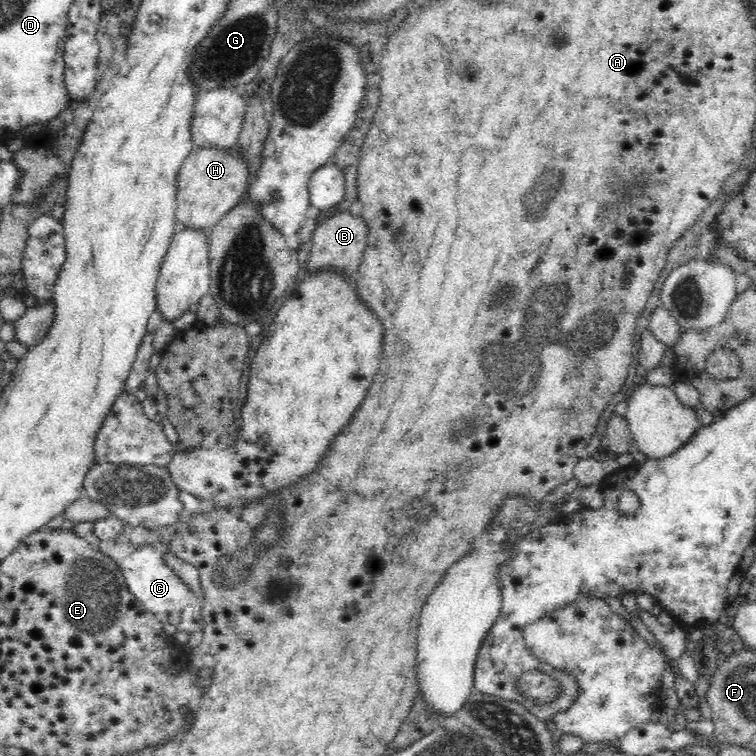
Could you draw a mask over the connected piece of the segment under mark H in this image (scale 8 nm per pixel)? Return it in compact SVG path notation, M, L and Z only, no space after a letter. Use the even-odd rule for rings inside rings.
M238 145L224 148L198 146L184 159L178 174L177 225L212 231L223 216L240 204L251 173Z

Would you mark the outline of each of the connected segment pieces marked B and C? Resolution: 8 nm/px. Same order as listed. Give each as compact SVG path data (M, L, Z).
M342 211L325 218L317 224L313 231L313 245L308 260L310 269L336 269L340 273L346 273L348 278L354 275L360 266L364 256L368 240L368 223L362 215L356 215L350 211Z
M150 544L140 545L120 562L120 566L132 594L146 606L147 610L156 615L161 623L168 622L176 626L177 632L186 632L189 635L202 629L201 598L166 564L161 548Z

